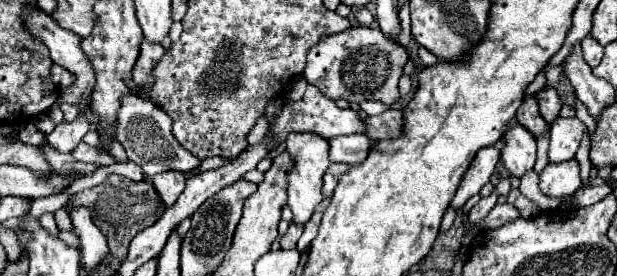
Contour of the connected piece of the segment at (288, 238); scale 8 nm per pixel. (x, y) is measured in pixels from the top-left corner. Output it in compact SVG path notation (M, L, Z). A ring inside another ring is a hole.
M291 224L289 230L287 230L287 232L281 236L281 240L279 240L281 248L283 248L283 250L295 248L295 246L297 246L297 240L299 240L299 236L301 236L301 232L303 232L303 228L297 228L295 224Z

